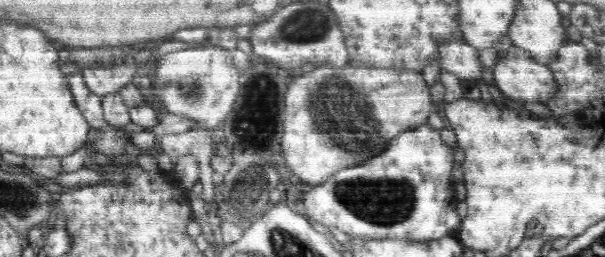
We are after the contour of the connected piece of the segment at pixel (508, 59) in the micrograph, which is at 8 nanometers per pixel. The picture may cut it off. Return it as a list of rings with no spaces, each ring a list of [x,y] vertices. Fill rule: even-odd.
[[[513,45],[506,51],[498,51],[498,61],[493,67],[493,82],[506,96],[519,102],[545,104],[557,92],[558,84],[548,65],[535,62],[525,50]]]

